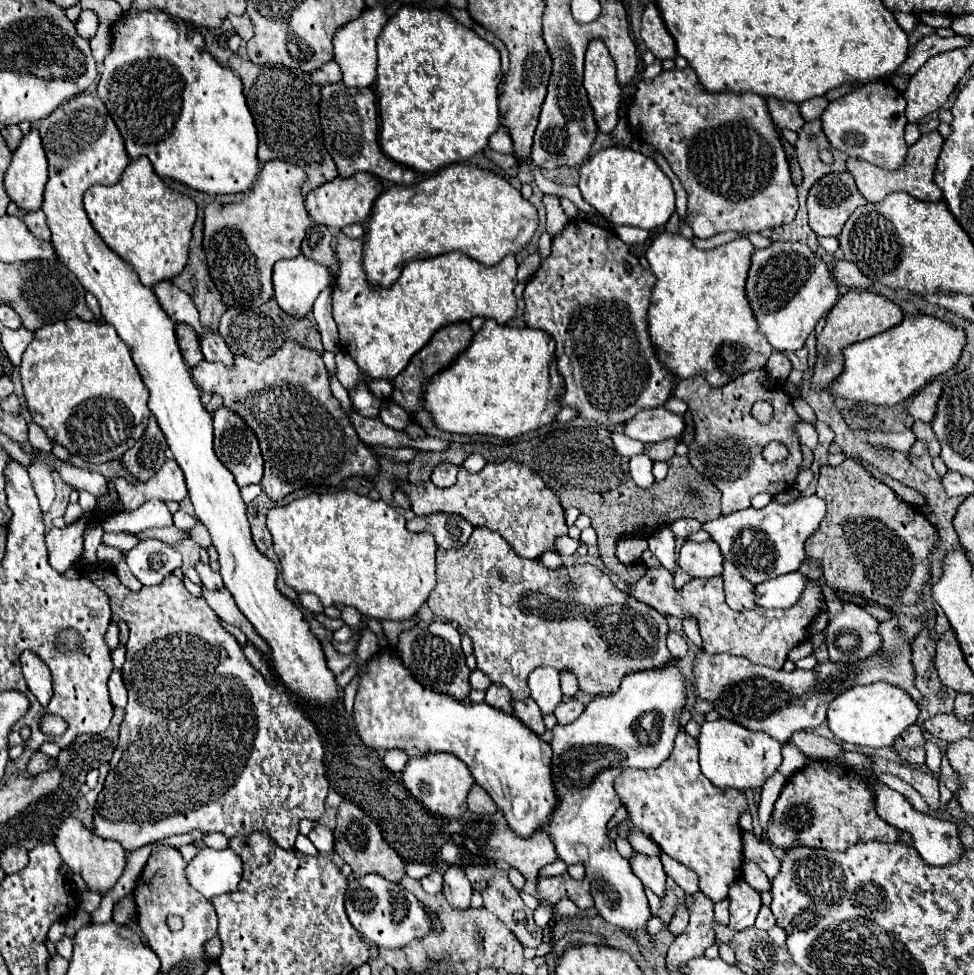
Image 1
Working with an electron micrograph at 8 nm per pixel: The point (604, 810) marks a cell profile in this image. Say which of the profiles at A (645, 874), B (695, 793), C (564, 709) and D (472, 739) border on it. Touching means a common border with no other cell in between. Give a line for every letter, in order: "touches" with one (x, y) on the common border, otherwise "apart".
A: touches (635, 874)
B: touches (643, 769)
C: touches (574, 719)
D: touches (552, 784)

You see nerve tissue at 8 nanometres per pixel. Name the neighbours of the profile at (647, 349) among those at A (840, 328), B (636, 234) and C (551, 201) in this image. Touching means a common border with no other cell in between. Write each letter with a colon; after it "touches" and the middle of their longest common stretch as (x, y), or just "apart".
A: apart
B: touches (620, 237)
C: touches (563, 228)

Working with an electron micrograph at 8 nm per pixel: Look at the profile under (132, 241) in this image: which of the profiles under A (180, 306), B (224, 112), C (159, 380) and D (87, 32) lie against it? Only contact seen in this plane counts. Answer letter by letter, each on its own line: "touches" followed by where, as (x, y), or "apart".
A: touches (162, 281)
B: touches (151, 164)
C: touches (101, 237)
D: apart

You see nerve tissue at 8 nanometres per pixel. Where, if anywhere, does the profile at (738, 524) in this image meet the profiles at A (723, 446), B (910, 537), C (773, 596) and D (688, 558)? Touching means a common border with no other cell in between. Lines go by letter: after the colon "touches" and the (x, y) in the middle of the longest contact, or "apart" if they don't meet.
A: touches (735, 511)
B: touches (819, 524)
C: touches (777, 576)
D: touches (719, 547)

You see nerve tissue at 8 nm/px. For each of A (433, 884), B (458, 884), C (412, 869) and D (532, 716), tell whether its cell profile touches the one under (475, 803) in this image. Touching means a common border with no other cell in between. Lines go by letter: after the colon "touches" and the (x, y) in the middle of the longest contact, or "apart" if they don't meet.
A: apart
B: apart
C: apart
D: apart

